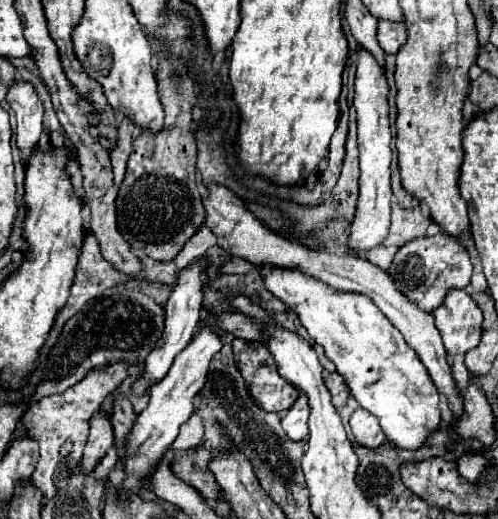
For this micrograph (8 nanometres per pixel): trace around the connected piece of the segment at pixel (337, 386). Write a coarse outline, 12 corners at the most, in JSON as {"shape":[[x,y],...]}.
{"shape":[[340,374],[326,376],[332,404],[340,410],[348,400],[348,386]]}

